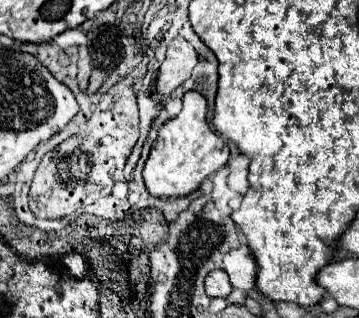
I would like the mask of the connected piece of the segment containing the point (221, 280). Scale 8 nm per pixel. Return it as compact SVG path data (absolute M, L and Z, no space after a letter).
M213 270L213 272L205 278L205 290L207 290L207 296L209 296L209 298L215 298L215 296L227 298L227 296L233 292L233 286L231 286L231 282L229 282L227 272L223 272L223 270Z

